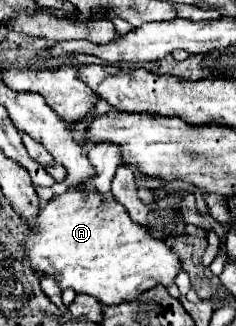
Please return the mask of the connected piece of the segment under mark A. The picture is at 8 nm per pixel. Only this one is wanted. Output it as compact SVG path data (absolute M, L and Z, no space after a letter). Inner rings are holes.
M72 189L64 195L56 195L52 201L44 203L38 215L36 229L30 229L28 239L22 243L30 257L30 265L36 273L52 275L60 289L74 289L76 293L86 293L96 297L104 305L118 305L130 301L140 293L164 285L174 285L174 277L182 271L178 255L162 241L152 237L142 225L132 223L128 211L114 199L106 199L96 189Z

